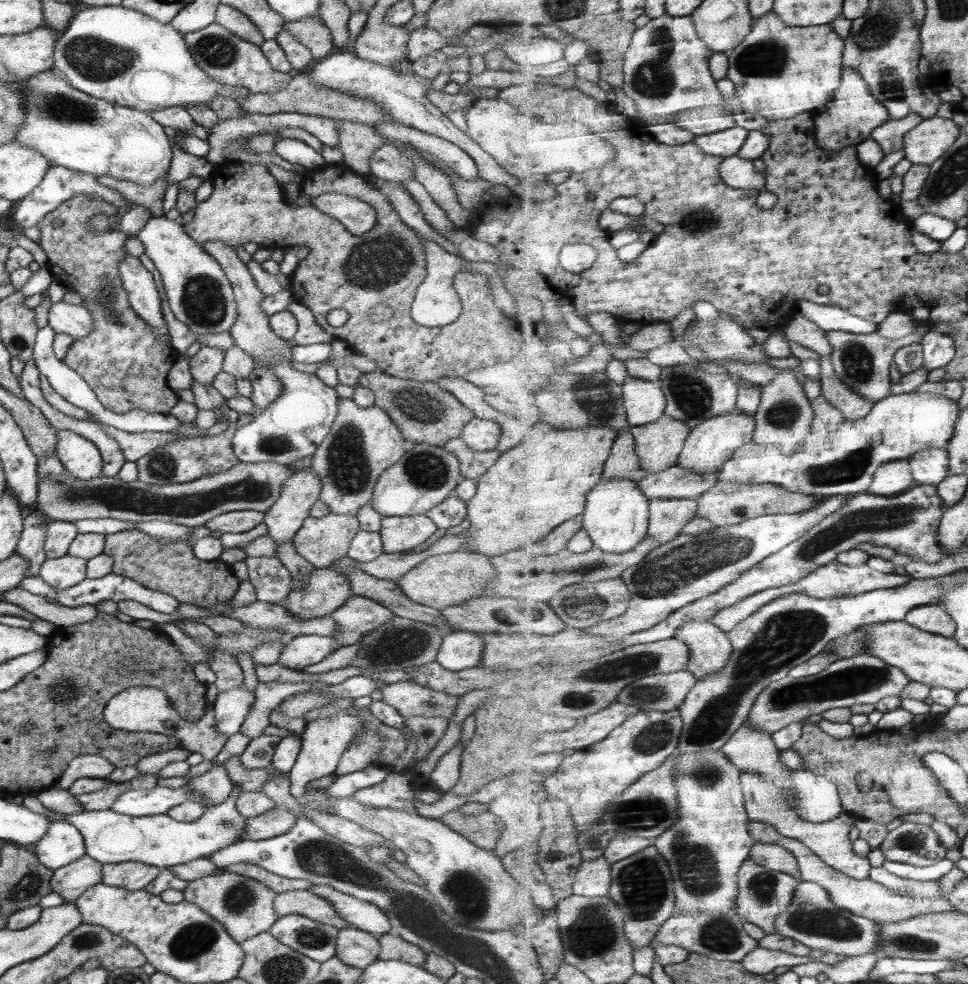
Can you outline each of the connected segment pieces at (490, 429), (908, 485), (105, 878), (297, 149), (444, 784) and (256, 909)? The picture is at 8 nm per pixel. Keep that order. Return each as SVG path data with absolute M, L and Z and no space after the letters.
M474 417L462 429L460 438L469 449L476 452L494 450L501 437L501 428L494 420L484 420Z
M908 459L890 462L882 466L868 492L882 495L898 495L913 489L918 484Z
M142 862L106 864L102 868L102 883L126 890L142 890L160 873L160 868Z
M280 138L276 140L273 150L284 160L292 164L304 166L306 172L328 164L319 152L316 152L316 150L308 146L305 142L294 140L293 138Z
M457 743L441 756L428 779L433 786L448 791L457 783L461 771L461 754L464 749L462 743Z
M224 868L204 878L190 881L183 890L183 895L184 901L197 904L206 914L221 922L227 934L238 944L256 934L269 931L280 917L274 910L276 891L270 890L264 883L227 872Z

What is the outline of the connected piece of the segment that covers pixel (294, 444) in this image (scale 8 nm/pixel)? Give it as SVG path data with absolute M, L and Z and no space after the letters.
M255 358L256 365L272 369L282 383L281 397L277 402L271 403L268 408L257 411L253 415L252 422L239 425L232 437L232 448L234 455L239 462L256 463L256 462L274 462L278 465L289 467L296 461L312 457L320 443L326 438L333 425L336 413L338 412L339 398L334 388L326 386L315 374L306 374L294 370L289 362L262 362Z

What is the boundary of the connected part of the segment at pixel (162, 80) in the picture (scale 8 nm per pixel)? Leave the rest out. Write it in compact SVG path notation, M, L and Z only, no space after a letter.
M122 5L88 6L76 13L64 34L57 38L53 69L76 90L94 98L103 98L114 105L132 107L148 114L169 106L208 105L217 96L236 101L250 93L247 88L227 85L206 74L190 54L184 35L170 23L158 22L155 18Z

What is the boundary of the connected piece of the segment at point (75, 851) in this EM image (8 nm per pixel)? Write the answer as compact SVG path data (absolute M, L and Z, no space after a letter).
M50 821L48 831L35 845L35 853L40 865L44 865L52 871L86 855L84 837L70 822Z

